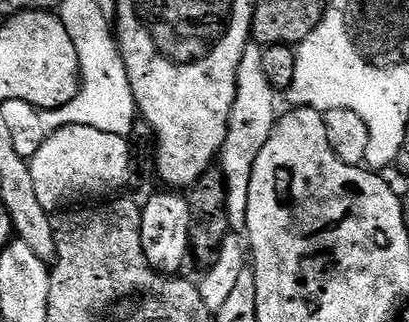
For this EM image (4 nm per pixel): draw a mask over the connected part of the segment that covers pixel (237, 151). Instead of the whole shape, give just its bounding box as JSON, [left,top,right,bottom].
[219,42,275,235]

